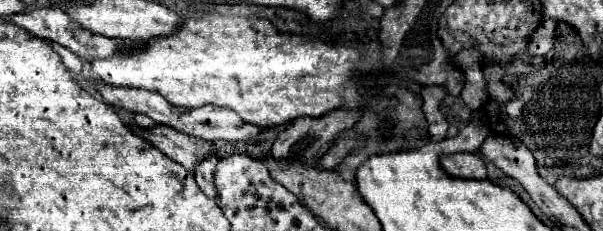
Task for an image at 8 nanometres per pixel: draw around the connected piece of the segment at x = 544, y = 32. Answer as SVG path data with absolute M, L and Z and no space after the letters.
M546 18L540 28L534 32L530 40L530 52L534 56L546 56L554 48L554 32L556 32L556 22Z

